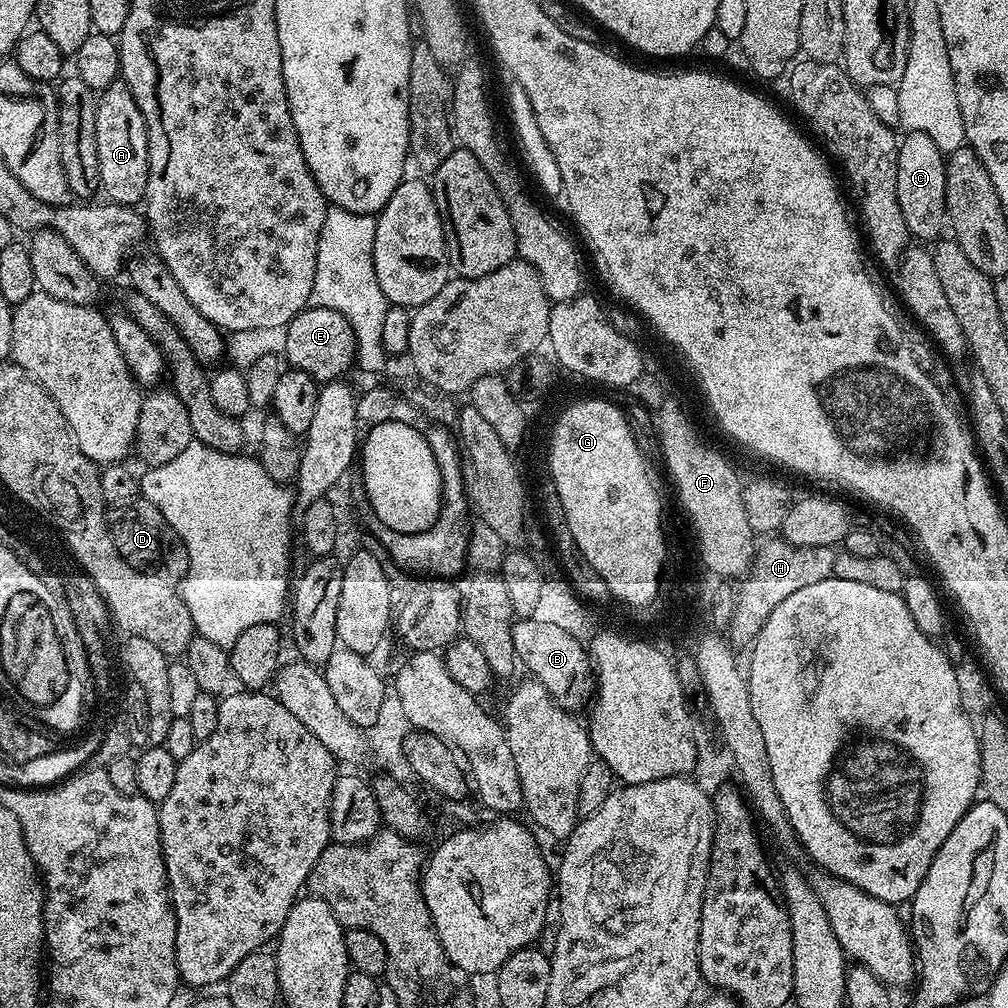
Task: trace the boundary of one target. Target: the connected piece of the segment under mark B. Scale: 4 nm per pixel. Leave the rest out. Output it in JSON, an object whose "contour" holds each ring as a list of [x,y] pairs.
{"contour":[[[517,619],[512,625],[516,659],[528,667],[527,675],[536,680],[568,712],[579,713],[579,708],[587,709],[594,696],[596,678],[594,665],[587,647],[580,644],[574,635],[568,634],[553,623],[538,622],[533,619]]]}

